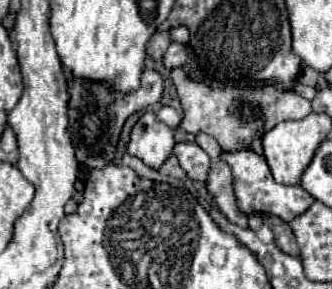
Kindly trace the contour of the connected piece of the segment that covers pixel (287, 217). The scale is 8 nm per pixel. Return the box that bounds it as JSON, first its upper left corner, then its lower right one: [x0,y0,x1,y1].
[221,149,315,221]

